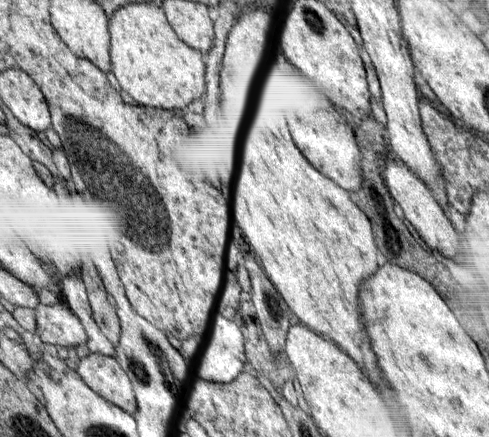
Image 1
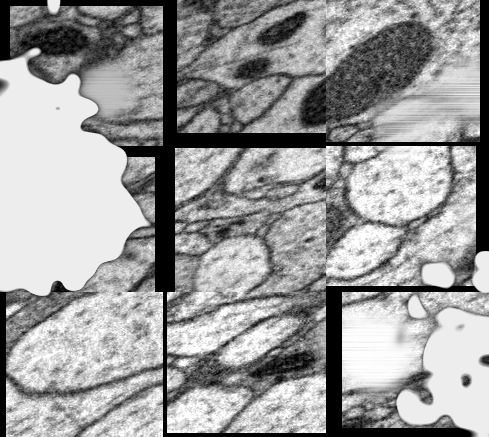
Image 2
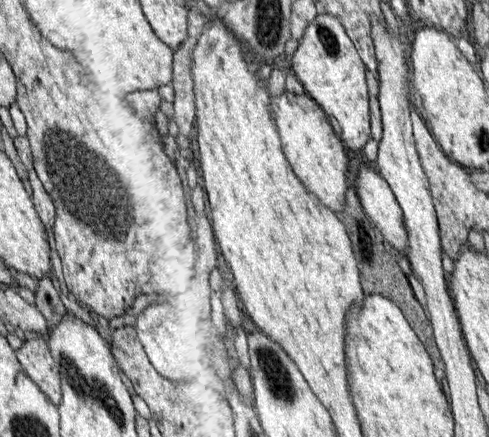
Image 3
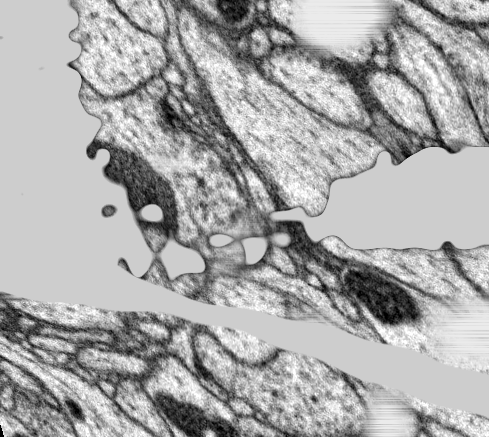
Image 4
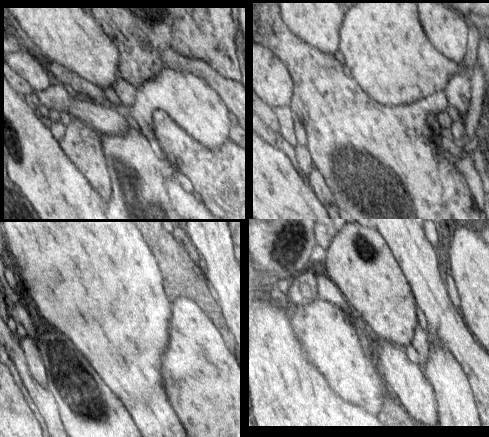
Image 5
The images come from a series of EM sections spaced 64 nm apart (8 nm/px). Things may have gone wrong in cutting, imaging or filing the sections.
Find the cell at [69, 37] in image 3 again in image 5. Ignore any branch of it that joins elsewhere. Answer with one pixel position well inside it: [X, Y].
[308, 7]

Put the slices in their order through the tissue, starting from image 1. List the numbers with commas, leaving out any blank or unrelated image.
1, 2, 3, 4, 5

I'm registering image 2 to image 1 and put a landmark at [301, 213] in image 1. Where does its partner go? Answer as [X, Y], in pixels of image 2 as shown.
[445, 296]

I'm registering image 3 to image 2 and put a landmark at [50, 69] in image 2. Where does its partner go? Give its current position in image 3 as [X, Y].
[246, 0]

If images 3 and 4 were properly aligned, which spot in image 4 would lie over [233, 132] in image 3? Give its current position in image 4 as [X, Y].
[246, 97]

